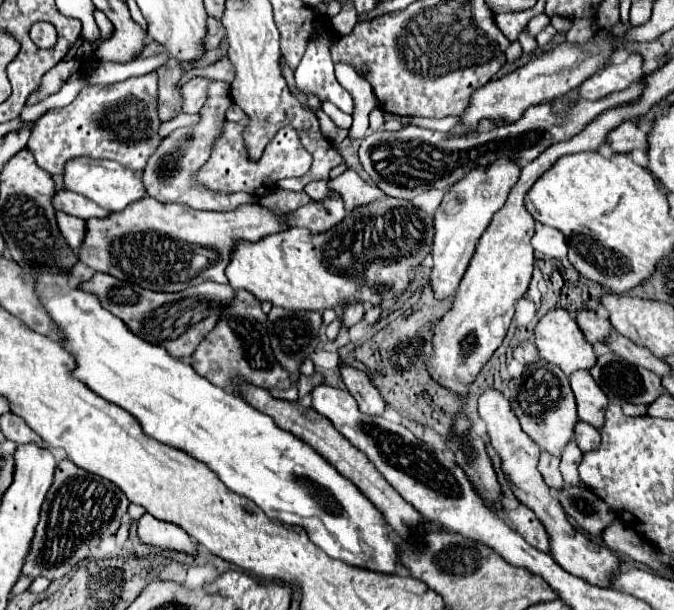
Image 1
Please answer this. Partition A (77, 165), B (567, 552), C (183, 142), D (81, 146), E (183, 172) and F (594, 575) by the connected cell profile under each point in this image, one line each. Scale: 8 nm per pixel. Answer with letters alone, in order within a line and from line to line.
A
B F
C E
D

